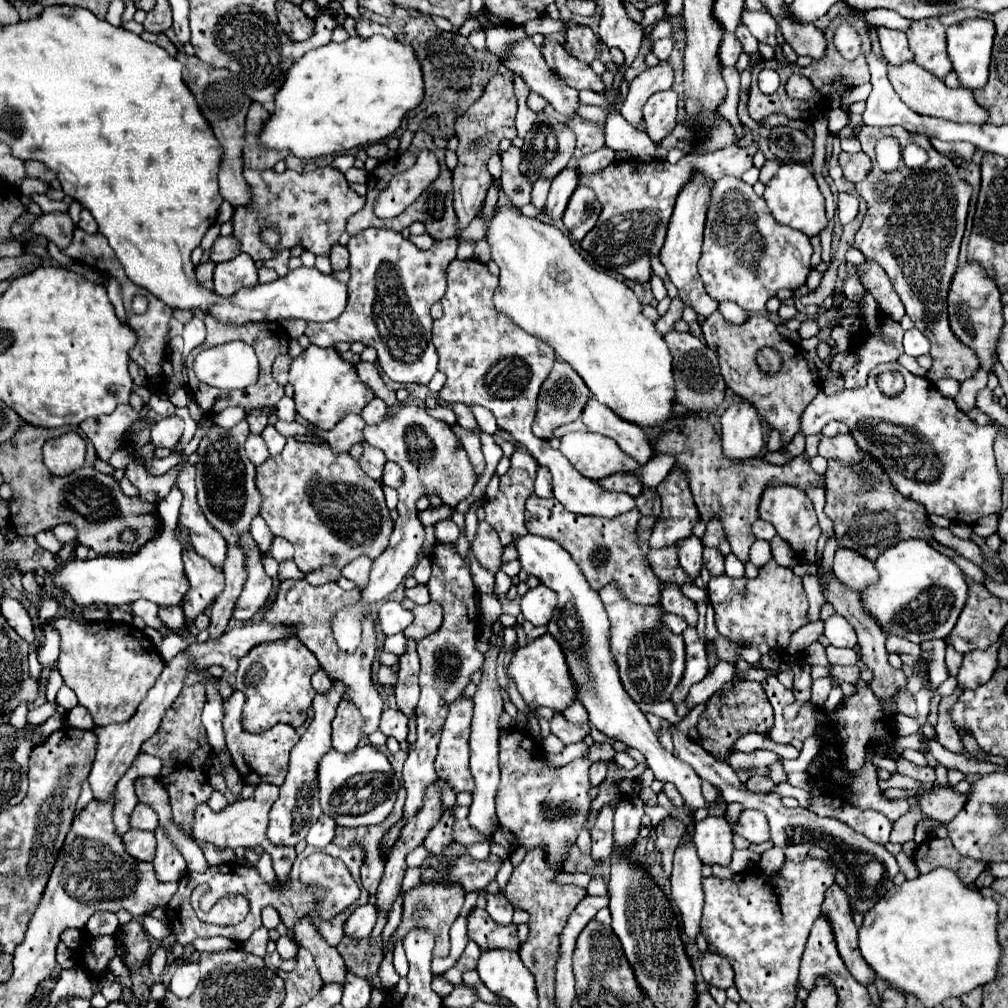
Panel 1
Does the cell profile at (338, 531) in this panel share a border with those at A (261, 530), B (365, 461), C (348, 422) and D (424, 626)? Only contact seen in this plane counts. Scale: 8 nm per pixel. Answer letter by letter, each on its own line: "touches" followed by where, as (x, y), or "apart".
A: touches (266, 524)
B: touches (365, 472)
C: touches (331, 446)
D: apart

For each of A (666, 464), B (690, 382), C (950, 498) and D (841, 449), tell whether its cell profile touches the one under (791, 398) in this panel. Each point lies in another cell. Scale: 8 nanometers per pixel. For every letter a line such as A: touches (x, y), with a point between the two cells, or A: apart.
A: apart
B: touches (718, 363)
C: touches (804, 410)
D: apart

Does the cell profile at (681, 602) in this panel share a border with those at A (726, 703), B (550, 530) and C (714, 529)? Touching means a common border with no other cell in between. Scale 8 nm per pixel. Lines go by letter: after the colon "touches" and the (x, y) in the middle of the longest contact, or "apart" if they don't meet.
A: apart
B: touches (660, 593)
C: apart

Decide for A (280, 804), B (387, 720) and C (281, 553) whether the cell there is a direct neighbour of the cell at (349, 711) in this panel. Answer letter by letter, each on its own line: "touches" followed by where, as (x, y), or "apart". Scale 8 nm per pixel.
A: touches (331, 722)
B: apart
C: apart

